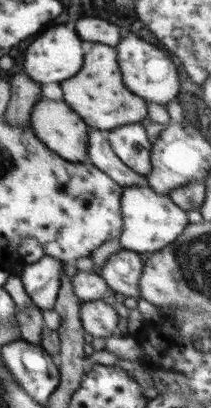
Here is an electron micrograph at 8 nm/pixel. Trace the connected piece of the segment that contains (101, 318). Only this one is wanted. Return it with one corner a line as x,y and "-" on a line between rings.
105,299
82,301
79,314
82,328
93,337
104,339
117,331
119,315

